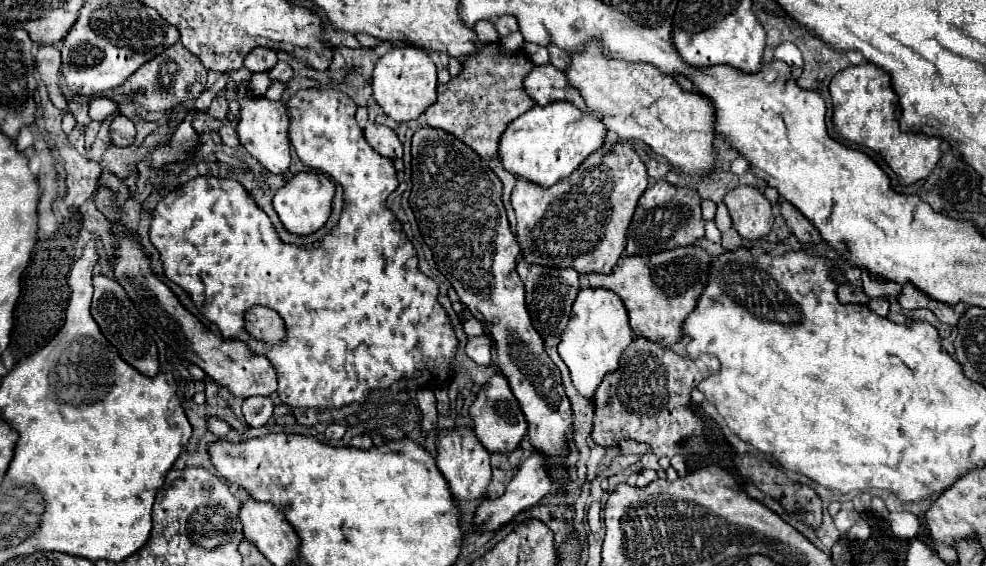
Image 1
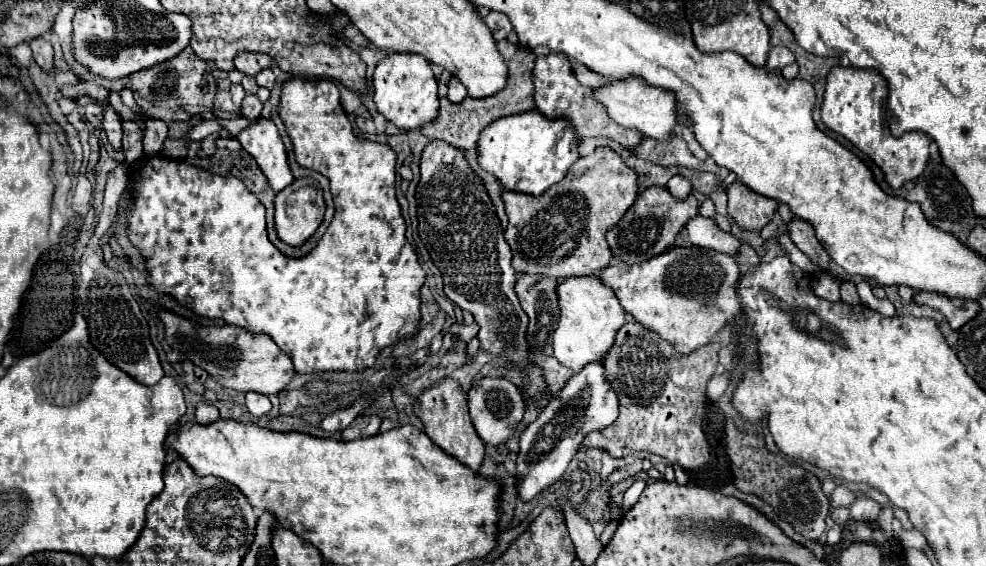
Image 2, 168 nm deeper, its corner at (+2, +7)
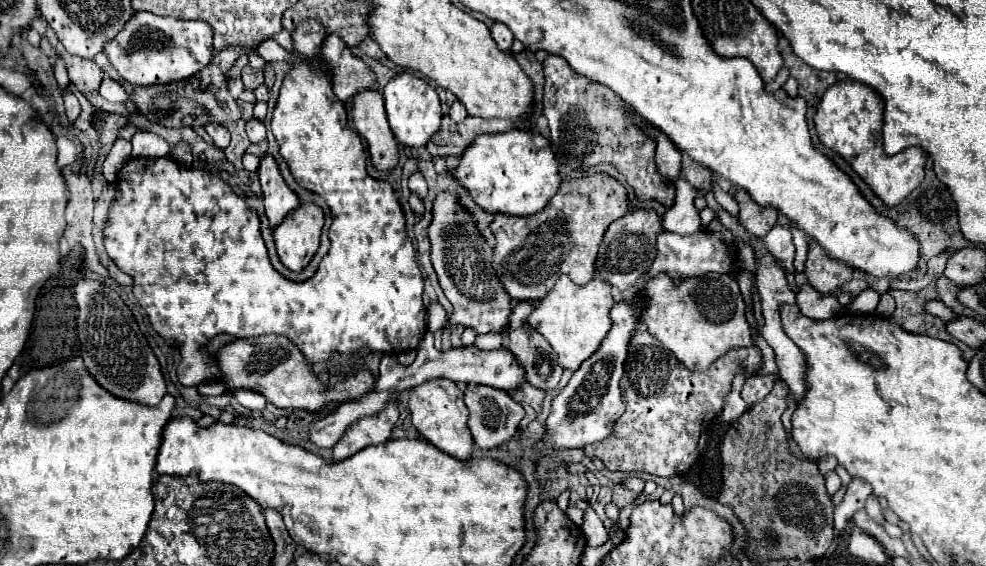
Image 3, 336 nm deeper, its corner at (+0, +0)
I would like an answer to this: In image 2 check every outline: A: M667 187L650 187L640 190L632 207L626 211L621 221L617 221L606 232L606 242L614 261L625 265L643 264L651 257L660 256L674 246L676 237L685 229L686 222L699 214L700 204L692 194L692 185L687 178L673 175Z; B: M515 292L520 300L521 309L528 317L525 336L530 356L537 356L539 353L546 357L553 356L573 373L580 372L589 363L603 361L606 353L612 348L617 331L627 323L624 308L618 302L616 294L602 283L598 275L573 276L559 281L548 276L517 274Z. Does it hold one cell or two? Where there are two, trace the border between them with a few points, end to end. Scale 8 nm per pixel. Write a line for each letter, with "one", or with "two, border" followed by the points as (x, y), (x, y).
A: two, border (667, 187), (668, 191), (678, 200), (691, 194)
B: two, border (560, 281), (555, 286), (558, 320), (552, 334), (553, 355)

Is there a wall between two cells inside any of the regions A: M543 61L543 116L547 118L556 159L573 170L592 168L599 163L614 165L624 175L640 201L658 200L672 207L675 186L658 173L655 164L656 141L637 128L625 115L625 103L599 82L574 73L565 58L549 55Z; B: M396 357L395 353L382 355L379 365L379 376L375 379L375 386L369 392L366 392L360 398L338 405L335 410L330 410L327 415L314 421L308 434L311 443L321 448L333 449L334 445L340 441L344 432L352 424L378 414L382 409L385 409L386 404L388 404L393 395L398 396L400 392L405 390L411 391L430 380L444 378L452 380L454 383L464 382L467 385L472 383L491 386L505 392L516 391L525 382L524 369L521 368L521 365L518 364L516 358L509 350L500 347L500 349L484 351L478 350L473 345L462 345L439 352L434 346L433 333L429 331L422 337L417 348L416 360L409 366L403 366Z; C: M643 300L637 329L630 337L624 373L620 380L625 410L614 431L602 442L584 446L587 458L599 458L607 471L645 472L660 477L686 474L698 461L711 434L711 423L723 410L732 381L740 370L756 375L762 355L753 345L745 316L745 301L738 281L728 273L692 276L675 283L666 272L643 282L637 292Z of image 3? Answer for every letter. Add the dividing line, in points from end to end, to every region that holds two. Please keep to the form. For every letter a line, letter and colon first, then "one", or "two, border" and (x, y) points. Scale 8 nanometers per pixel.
A: one
B: one
C: two, border (637, 329), (651, 333), (683, 365), (694, 371), (704, 370), (734, 346), (753, 345)

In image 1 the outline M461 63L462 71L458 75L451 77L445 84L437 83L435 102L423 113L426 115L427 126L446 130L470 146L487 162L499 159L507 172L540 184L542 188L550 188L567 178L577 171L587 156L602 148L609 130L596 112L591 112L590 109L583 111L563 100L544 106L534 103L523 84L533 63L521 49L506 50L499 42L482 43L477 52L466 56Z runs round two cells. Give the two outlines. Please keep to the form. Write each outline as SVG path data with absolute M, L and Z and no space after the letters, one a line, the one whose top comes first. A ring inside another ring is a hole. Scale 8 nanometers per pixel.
M499 42L482 43L477 52L466 56L461 63L462 71L458 75L451 77L451 80L445 84L437 83L435 102L428 106L423 113L426 115L427 126L446 130L470 146L487 162L499 159L502 133L511 122L535 106L534 100L526 93L523 84L526 75L532 70L533 63L521 49L506 50Z
M563 100L544 106L535 104L502 133L499 160L506 171L516 177L526 178L542 188L550 188L577 171L587 156L602 148L608 131L601 116L590 109L583 111Z

